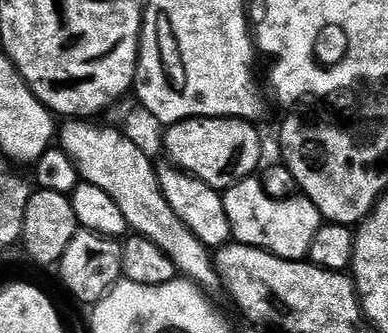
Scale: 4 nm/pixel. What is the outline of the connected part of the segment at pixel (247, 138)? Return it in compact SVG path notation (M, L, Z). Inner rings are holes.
M185 119L174 123L165 135L168 162L207 185L229 188L262 166L261 135L253 127L252 122L243 119Z

